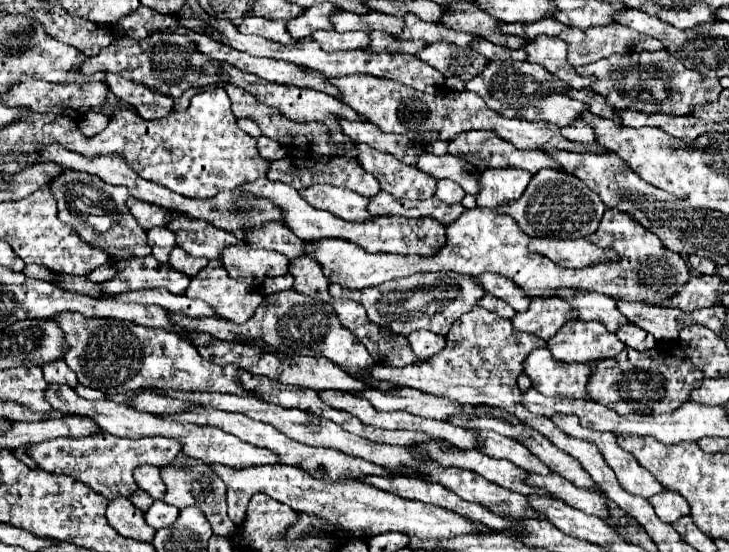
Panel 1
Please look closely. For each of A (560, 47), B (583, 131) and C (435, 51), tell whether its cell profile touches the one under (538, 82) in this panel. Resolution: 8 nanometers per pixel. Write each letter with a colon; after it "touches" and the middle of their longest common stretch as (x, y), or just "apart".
A: touches (548, 72)
B: touches (569, 123)
C: touches (479, 73)

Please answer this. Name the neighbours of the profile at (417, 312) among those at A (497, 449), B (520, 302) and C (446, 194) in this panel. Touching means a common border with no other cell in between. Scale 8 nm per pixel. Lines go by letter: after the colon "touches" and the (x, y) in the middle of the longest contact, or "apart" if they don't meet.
A: apart
B: touches (481, 286)
C: apart

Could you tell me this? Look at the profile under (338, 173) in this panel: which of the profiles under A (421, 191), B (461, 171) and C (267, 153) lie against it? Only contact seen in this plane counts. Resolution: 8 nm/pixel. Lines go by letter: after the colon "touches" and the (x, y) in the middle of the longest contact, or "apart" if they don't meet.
A: touches (369, 173)
B: apart
C: touches (278, 158)

